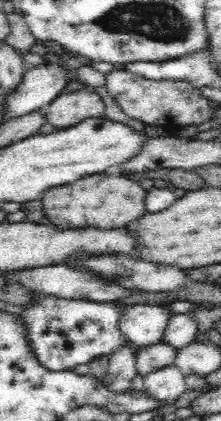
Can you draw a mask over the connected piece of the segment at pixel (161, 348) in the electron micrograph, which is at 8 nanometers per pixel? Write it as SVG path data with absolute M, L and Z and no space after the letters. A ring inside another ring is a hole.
M162 341L138 348L136 361L134 362L137 374L145 378L152 372L158 371L158 369L173 366L176 351L177 349L162 343Z

